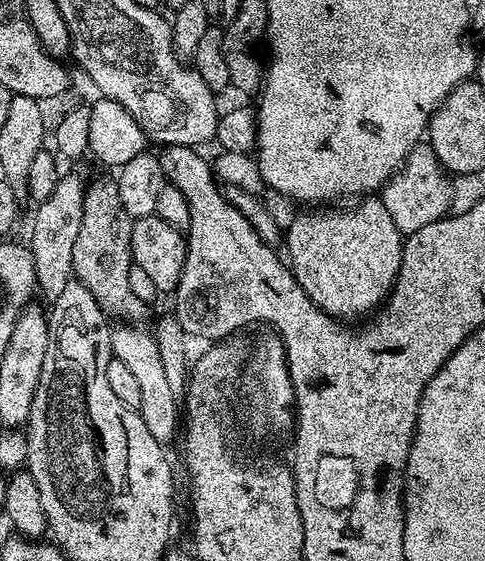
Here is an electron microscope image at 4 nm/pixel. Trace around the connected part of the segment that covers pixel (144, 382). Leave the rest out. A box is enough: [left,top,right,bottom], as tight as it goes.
[111,323,179,447]

